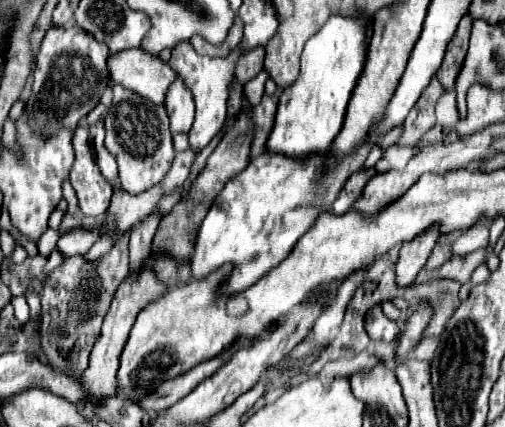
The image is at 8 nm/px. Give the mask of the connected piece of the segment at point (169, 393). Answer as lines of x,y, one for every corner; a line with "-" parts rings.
234,342
234,346
230,346
226,352
218,354
212,360
206,360
198,366
194,366
192,370
188,370
186,374
182,374
180,378
174,378
170,382
164,382
156,388
156,392
148,398
144,398
140,402
142,408
152,408
152,410
166,410
170,406
174,406
180,398
184,398
188,392
192,392
204,378
212,376
224,362
228,362
228,358
232,358
232,354
238,350
238,342

